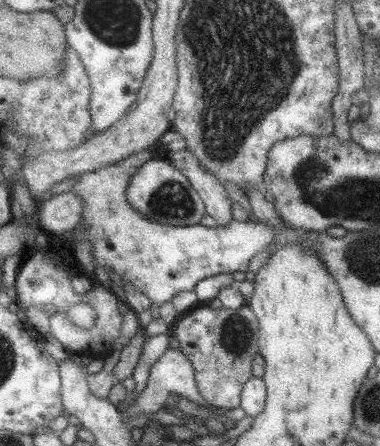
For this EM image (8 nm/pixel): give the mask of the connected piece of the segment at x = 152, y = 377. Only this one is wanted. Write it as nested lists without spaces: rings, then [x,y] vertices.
[[[168,348],[156,361],[150,366],[148,379],[146,381],[146,387],[140,391],[140,395],[136,395],[132,399],[132,406],[126,410],[118,410],[123,417],[123,421],[127,423],[129,417],[135,417],[138,412],[142,412],[143,415],[153,415],[155,411],[166,407],[168,401],[173,394],[179,395],[182,398],[192,401],[198,406],[208,407],[208,403],[202,399],[202,395],[199,394],[196,381],[194,379],[194,371],[190,360],[186,358],[186,354],[180,352],[178,348]]]

